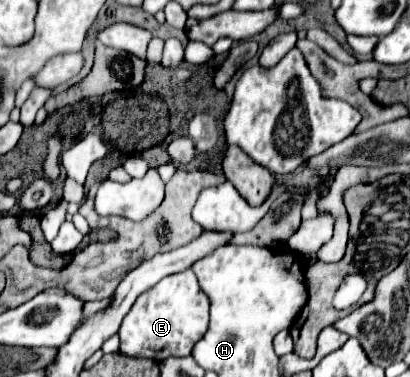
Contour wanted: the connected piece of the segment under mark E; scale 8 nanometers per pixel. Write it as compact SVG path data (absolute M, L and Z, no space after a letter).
M192 270L170 274L156 286L142 292L130 312L124 316L118 330L120 352L132 358L166 360L172 356L190 356L194 344L204 336L208 328L210 300L202 292Z

